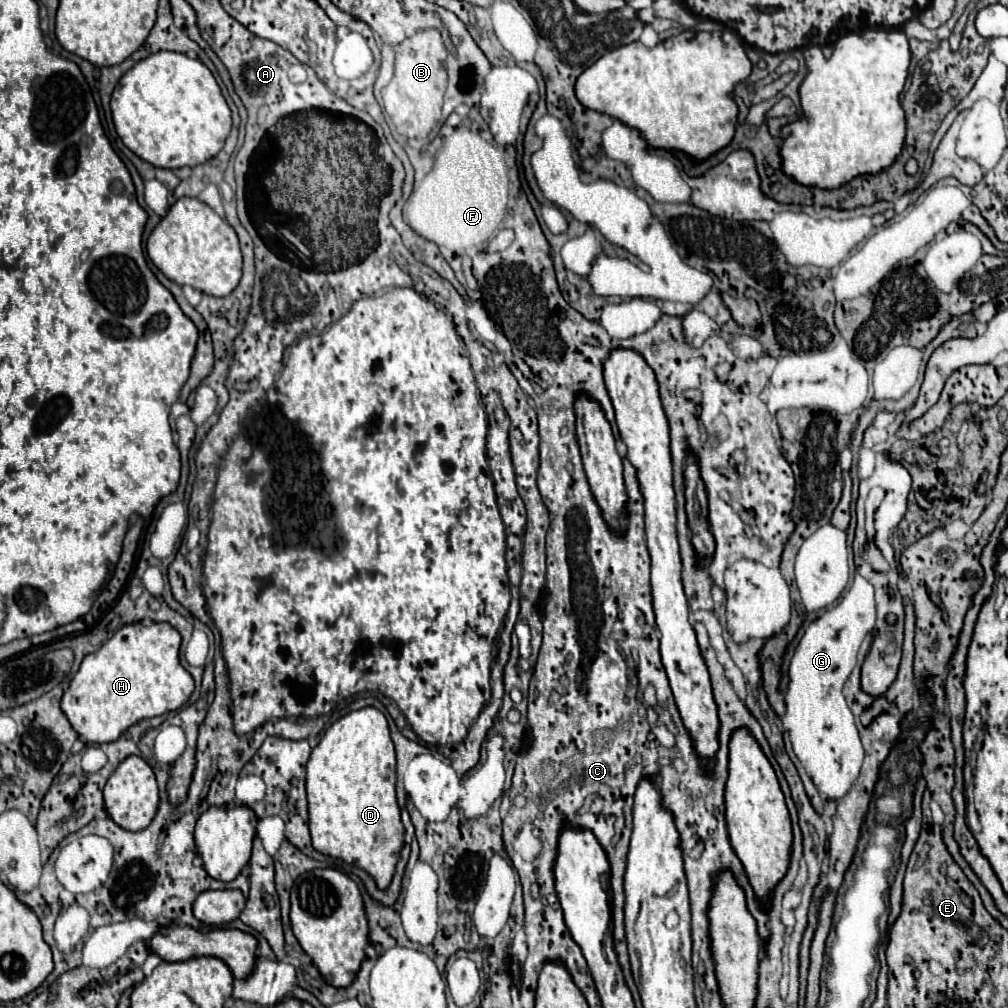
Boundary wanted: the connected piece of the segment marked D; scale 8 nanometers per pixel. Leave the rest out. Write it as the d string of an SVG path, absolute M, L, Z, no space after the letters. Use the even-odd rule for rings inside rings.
M372 706L336 720L308 760L308 814L318 852L366 870L380 890L388 888L404 846L404 826L396 802L396 754L386 716Z

